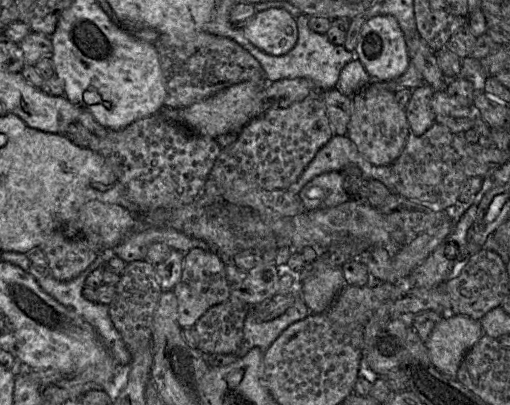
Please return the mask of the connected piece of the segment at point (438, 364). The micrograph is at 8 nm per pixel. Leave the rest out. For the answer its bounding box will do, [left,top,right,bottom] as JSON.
[426,315,482,379]

